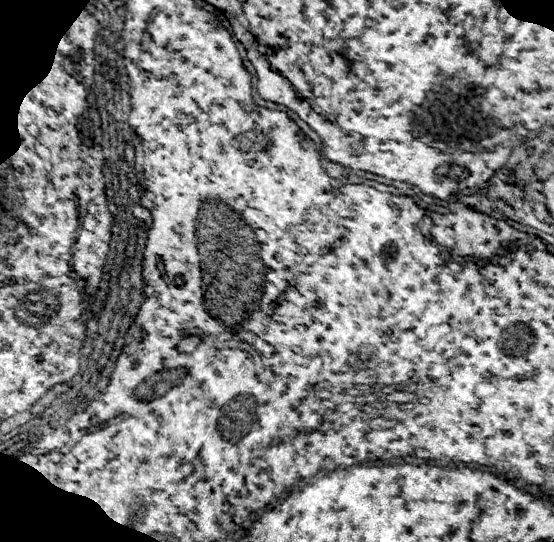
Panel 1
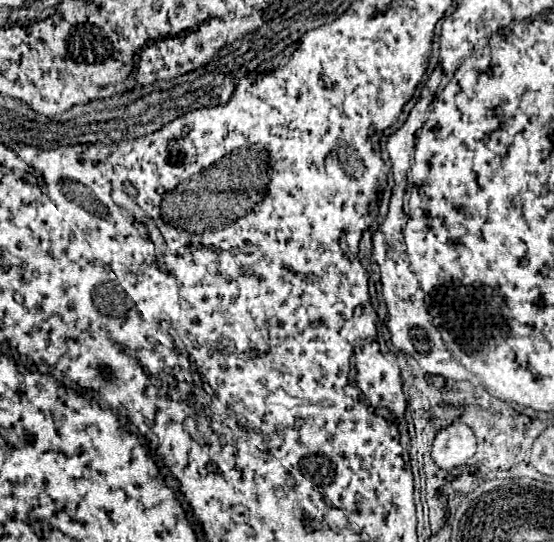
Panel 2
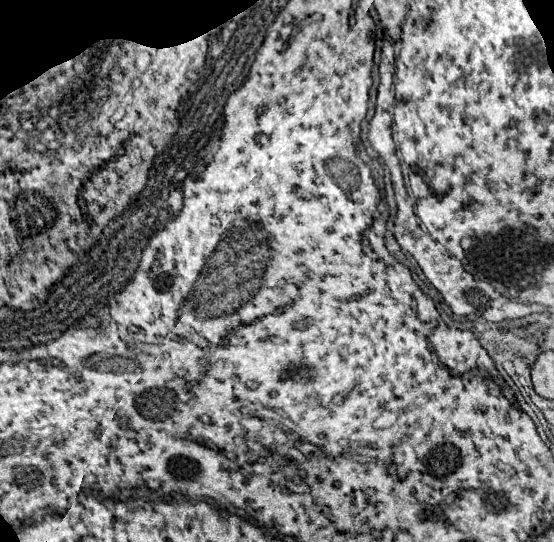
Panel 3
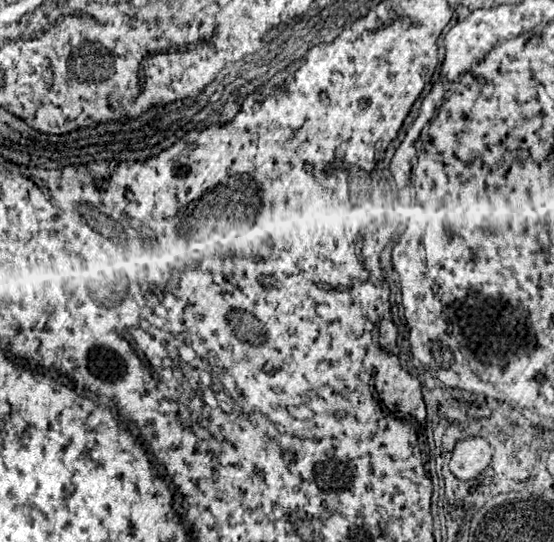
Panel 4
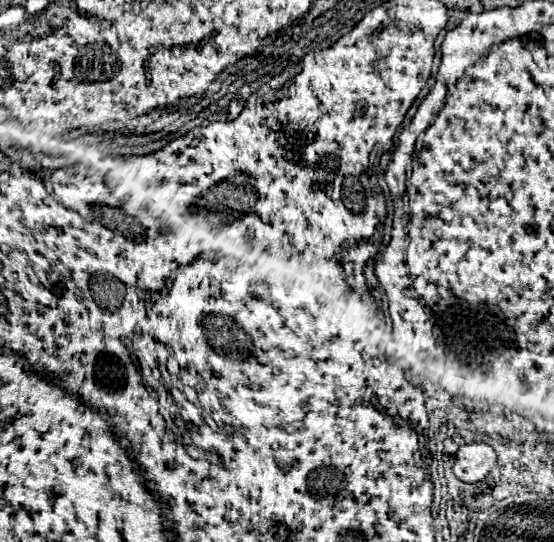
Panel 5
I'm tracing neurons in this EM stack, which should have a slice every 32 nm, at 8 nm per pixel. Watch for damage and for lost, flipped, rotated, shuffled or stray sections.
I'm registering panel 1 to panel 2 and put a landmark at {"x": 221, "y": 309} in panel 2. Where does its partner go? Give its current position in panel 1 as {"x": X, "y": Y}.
{"x": 337, "y": 333}

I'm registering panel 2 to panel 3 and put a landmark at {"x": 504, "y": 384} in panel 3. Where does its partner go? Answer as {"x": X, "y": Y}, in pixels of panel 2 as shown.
{"x": 406, "y": 435}

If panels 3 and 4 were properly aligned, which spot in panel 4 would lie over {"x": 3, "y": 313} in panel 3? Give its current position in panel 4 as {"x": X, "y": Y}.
{"x": 19, "y": 121}

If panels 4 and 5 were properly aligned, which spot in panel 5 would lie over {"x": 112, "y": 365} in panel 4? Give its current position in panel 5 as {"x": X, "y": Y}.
{"x": 114, "y": 372}

